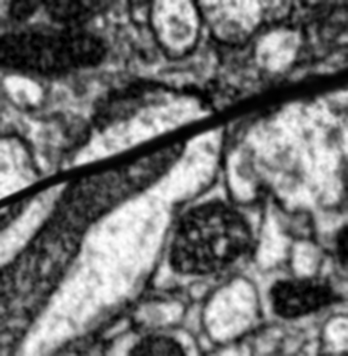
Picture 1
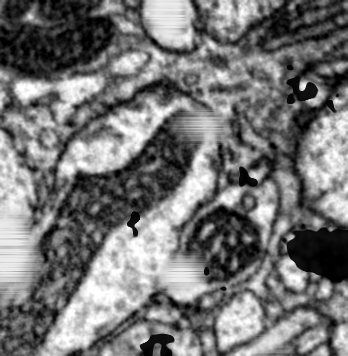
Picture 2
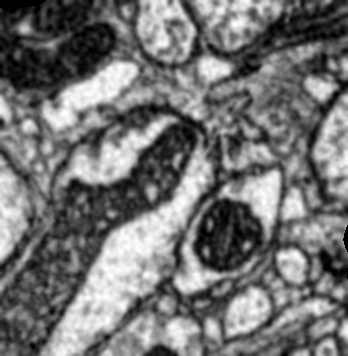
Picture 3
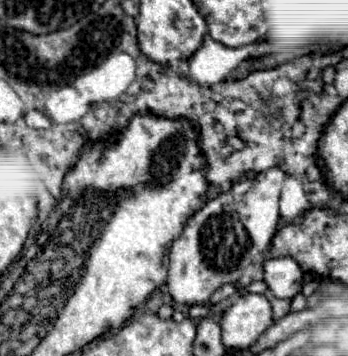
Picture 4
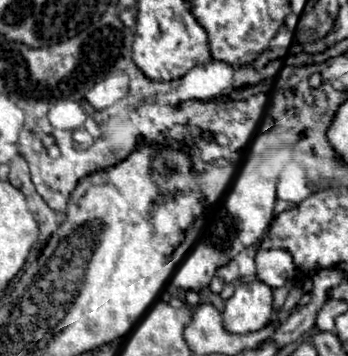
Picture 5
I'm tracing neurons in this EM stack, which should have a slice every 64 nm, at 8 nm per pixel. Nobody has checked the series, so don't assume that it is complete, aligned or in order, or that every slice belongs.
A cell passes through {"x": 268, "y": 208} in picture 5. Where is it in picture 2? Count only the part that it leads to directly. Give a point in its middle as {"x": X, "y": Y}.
{"x": 222, "y": 246}

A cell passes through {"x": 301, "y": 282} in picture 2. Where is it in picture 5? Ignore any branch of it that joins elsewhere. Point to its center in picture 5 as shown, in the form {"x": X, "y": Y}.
{"x": 277, "y": 268}

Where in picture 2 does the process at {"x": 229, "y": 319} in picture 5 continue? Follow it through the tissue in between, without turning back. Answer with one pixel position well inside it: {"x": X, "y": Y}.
{"x": 241, "y": 321}

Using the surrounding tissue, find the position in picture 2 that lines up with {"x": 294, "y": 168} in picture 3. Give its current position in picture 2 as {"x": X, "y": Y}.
{"x": 290, "y": 176}

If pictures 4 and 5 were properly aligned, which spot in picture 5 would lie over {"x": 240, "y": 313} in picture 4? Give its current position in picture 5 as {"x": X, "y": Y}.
{"x": 238, "y": 301}

